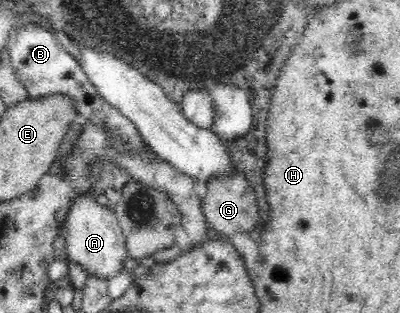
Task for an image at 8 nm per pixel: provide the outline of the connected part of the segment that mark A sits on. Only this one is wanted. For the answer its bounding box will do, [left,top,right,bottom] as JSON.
[61,194,128,280]

